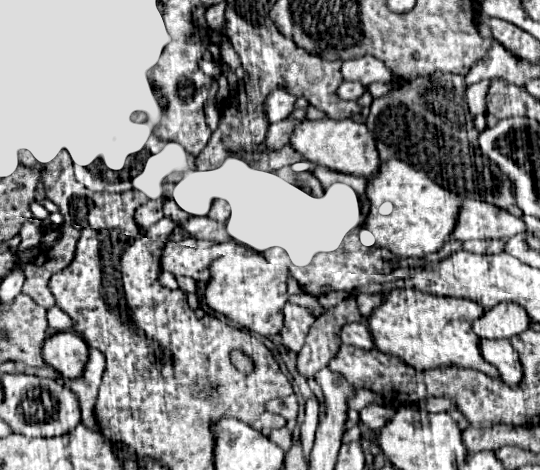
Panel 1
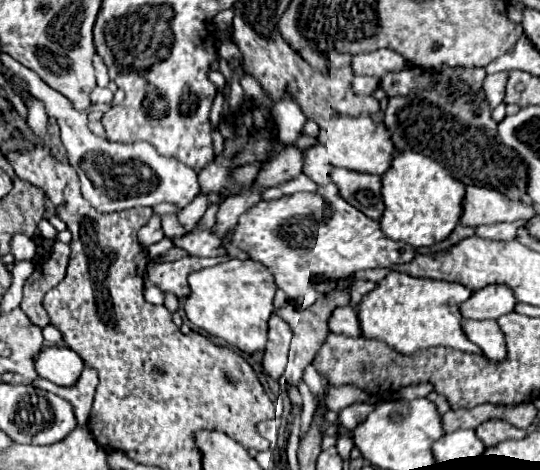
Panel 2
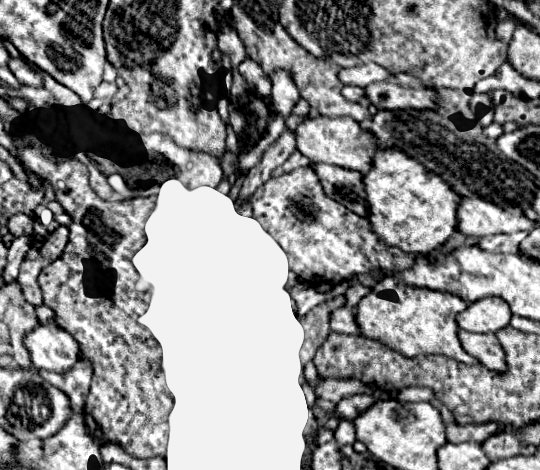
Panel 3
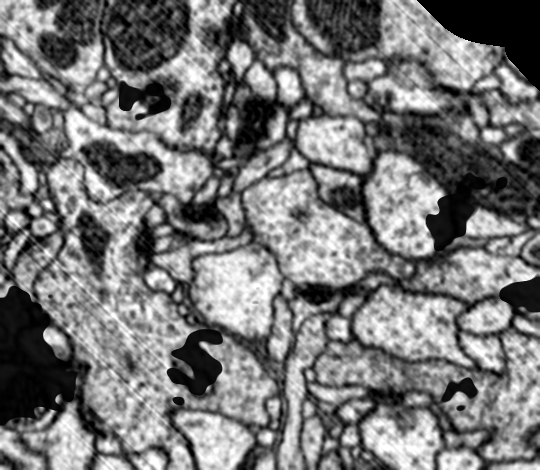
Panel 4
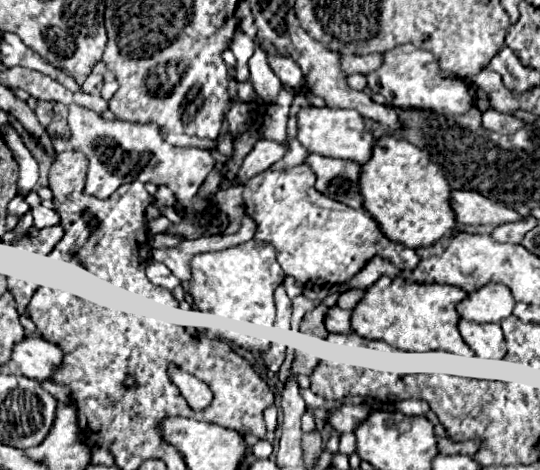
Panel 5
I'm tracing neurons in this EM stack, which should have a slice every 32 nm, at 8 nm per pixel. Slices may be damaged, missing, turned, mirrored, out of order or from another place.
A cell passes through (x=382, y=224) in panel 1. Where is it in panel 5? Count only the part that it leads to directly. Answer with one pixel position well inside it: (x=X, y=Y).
(x=407, y=194)

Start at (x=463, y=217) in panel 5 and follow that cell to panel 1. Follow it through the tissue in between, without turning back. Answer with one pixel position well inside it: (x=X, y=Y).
(x=477, y=220)

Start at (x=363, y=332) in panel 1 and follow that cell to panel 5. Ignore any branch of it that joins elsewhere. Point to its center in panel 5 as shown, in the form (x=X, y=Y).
(x=338, y=320)

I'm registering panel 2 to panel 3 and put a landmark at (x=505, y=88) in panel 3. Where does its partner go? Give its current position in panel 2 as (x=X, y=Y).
(x=517, y=71)

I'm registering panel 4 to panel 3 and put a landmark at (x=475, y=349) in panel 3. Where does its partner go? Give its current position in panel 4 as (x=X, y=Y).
(x=477, y=352)

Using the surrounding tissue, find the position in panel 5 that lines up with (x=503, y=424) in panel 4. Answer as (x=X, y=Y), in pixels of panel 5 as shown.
(x=502, y=430)

